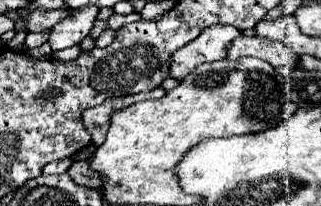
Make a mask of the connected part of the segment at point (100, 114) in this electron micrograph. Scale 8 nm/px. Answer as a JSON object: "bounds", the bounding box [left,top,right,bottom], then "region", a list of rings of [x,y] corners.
{"bounds":[84,87,166,145],"region":[[[158,87],[158,89],[152,89],[148,93],[136,93],[136,95],[126,95],[126,97],[112,97],[112,99],[106,99],[98,107],[86,109],[84,111],[84,127],[92,135],[92,143],[94,145],[104,143],[106,131],[108,131],[108,121],[110,121],[112,113],[116,113],[116,111],[120,111],[120,109],[132,105],[132,103],[138,103],[138,101],[144,101],[144,99],[160,99],[164,95],[166,95],[166,89]]]}

